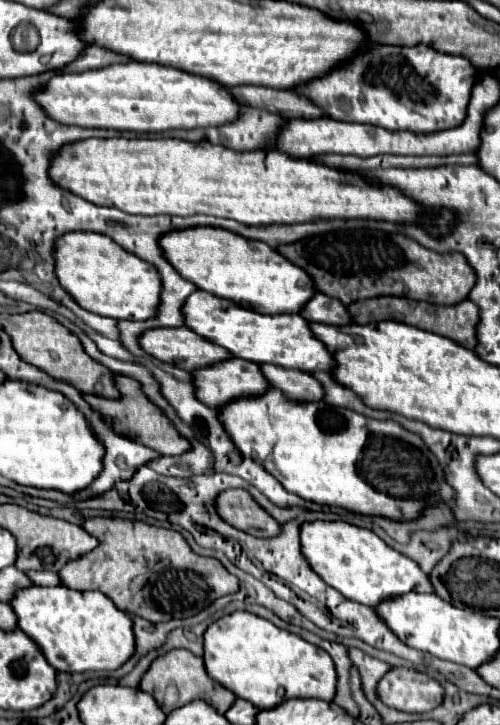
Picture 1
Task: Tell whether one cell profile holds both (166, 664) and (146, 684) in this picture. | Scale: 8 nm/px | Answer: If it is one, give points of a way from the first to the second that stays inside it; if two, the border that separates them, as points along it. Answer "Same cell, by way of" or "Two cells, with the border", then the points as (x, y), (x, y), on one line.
Same cell, by way of (154, 674)

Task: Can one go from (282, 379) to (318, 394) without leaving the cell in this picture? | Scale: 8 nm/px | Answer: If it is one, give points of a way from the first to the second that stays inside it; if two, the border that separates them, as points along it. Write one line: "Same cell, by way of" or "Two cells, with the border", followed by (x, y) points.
Same cell, by way of (298, 392)

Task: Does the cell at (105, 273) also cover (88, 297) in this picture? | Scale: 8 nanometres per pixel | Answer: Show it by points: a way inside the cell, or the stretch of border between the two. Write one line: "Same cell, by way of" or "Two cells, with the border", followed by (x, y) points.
Same cell, by way of (111, 280), (96, 290), (88, 294)

